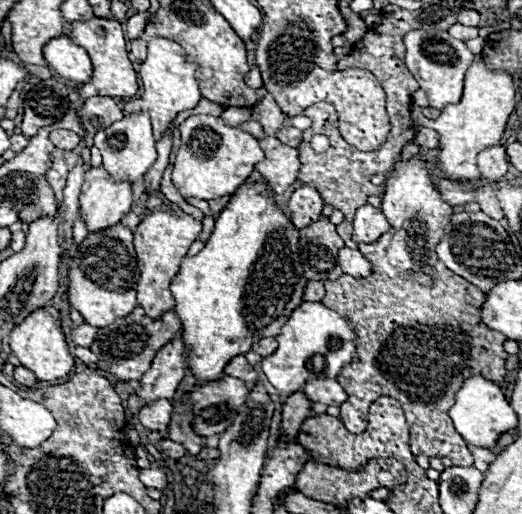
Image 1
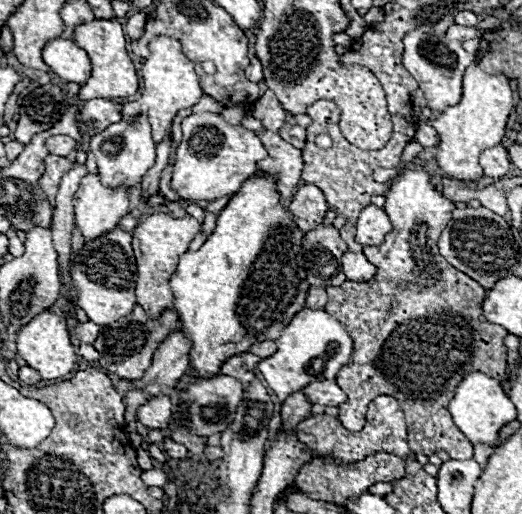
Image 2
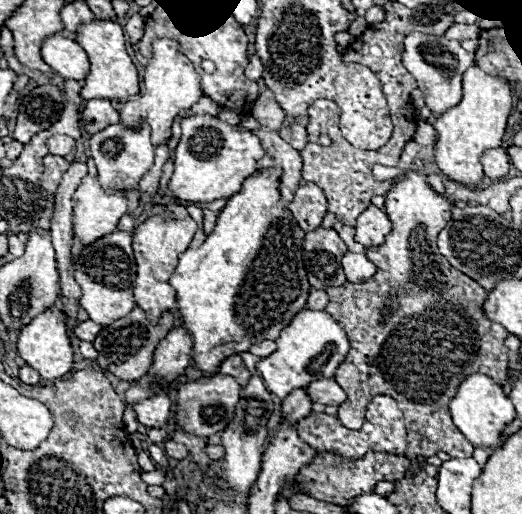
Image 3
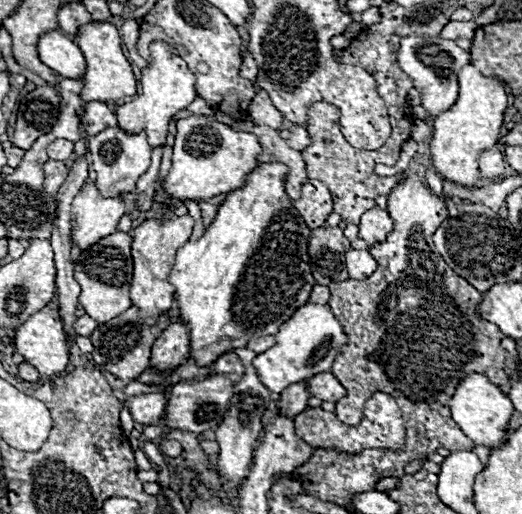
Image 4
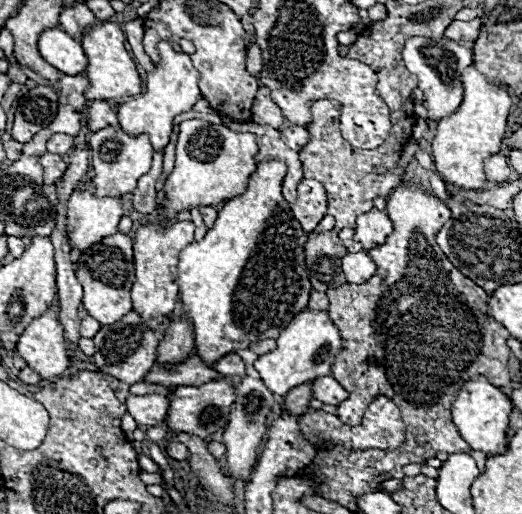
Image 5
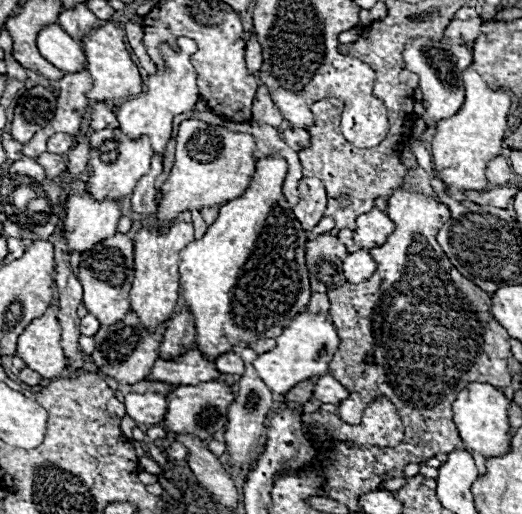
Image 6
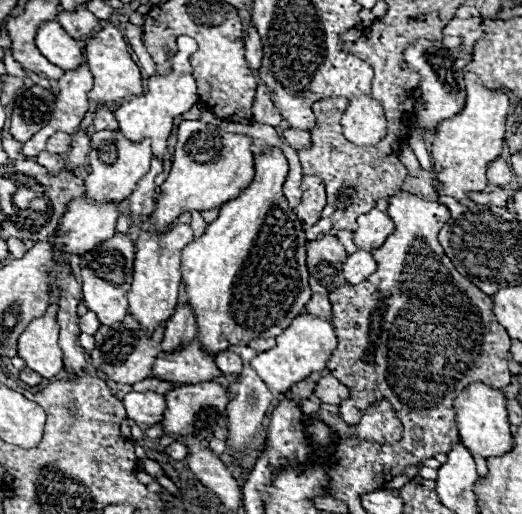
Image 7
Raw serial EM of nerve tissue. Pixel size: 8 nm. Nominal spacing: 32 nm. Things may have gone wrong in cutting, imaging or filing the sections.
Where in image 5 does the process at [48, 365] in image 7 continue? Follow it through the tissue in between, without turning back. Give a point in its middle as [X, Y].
[42, 345]

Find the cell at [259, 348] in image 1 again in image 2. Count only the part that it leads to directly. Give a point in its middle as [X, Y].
[266, 349]

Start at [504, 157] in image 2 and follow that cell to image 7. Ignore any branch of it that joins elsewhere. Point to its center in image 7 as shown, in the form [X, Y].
[499, 174]

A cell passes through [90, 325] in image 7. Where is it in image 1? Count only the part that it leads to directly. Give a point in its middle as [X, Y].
[83, 335]

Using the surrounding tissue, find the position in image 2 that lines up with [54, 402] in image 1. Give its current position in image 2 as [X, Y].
[56, 401]

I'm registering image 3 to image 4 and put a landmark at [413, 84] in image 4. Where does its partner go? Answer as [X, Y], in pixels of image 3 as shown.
[417, 84]

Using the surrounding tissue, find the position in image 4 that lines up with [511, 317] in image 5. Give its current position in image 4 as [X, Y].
[505, 318]

